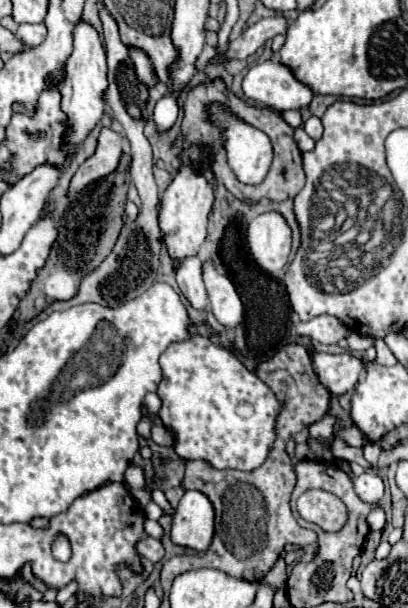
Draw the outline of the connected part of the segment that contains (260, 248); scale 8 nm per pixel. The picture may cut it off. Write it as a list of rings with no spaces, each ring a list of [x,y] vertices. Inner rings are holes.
[[[278,211],[258,215],[248,225],[248,249],[254,261],[268,273],[282,269],[292,247],[292,229]]]

